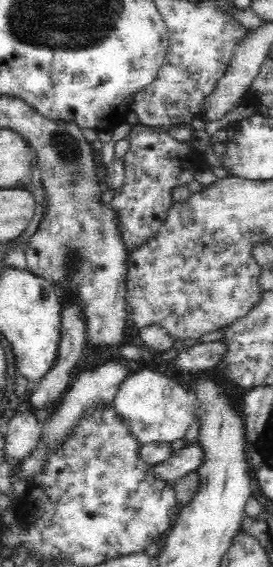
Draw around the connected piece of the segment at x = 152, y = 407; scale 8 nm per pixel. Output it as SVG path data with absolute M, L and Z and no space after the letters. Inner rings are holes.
M140 369L128 374L113 399L116 412L128 423L135 437L143 444L172 443L183 439L196 419L193 394L184 390L172 377L154 369Z

